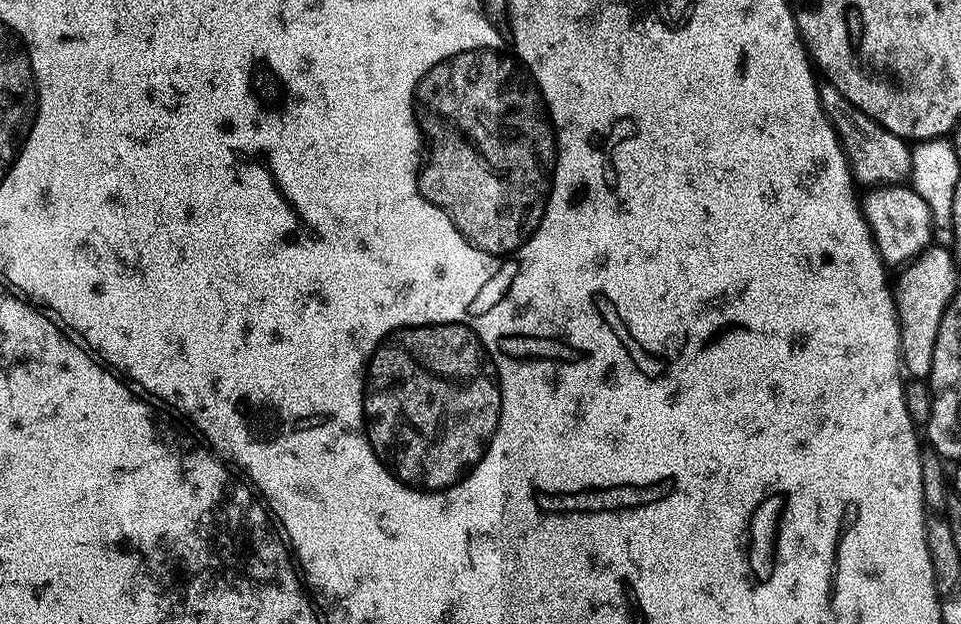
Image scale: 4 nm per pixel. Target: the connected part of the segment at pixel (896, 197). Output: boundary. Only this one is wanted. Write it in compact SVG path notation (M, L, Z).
M889 186L886 188L877 188L867 193L868 197L863 197L862 207L865 216L868 217L868 224L871 226L876 237L876 244L879 246L880 256L883 258L885 265L890 268L905 267L912 263L920 253L933 247L932 228L934 221L930 206L924 199L918 195L911 187L908 186Z

